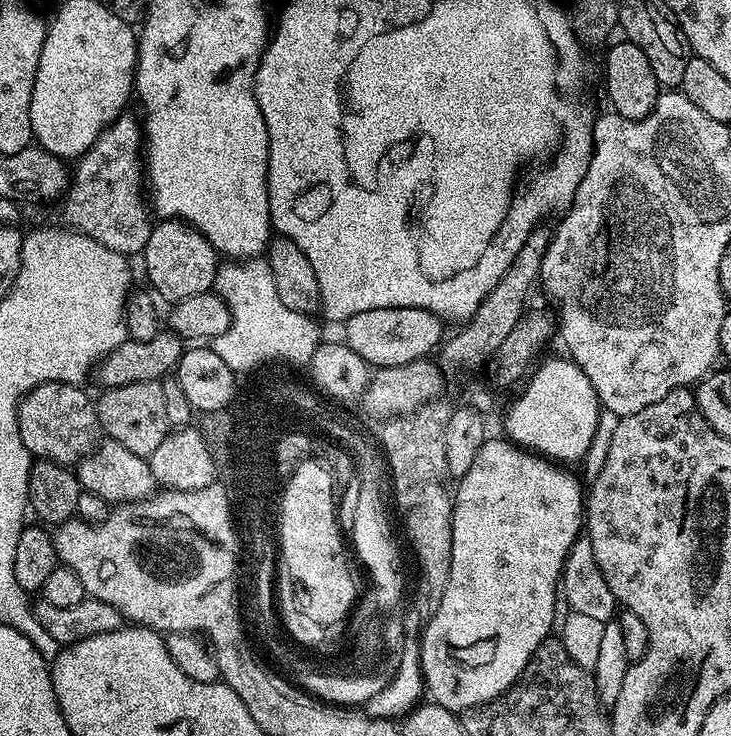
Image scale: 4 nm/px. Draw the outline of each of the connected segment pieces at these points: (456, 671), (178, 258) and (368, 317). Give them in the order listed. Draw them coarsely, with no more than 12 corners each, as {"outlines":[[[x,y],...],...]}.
{"outlines":[[[485,439],[452,502],[427,695],[497,700],[556,620],[586,492]],[[182,220],[153,223],[142,253],[168,302],[213,291],[216,247]],[[425,308],[343,321],[343,343],[379,370],[431,357],[446,324]]]}

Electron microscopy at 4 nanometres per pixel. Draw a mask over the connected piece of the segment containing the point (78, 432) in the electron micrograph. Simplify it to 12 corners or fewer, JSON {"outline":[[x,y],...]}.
{"outline":[[46,382],[18,410],[33,457],[76,466],[97,447],[93,397]]}

